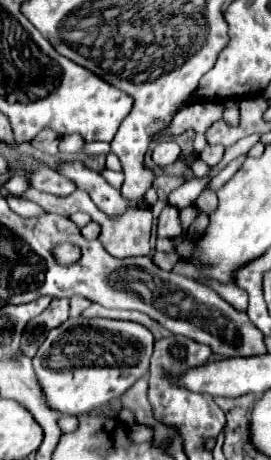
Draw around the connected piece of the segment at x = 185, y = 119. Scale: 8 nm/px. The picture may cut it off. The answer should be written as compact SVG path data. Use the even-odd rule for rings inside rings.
M202 101L202 103L188 103L170 123L170 127L166 131L162 131L160 137L168 137L168 135L180 135L186 129L192 129L196 132L194 140L195 154L188 161L187 166L190 167L194 159L200 155L207 141L204 139L206 129L218 121L224 113L224 105L220 101Z

